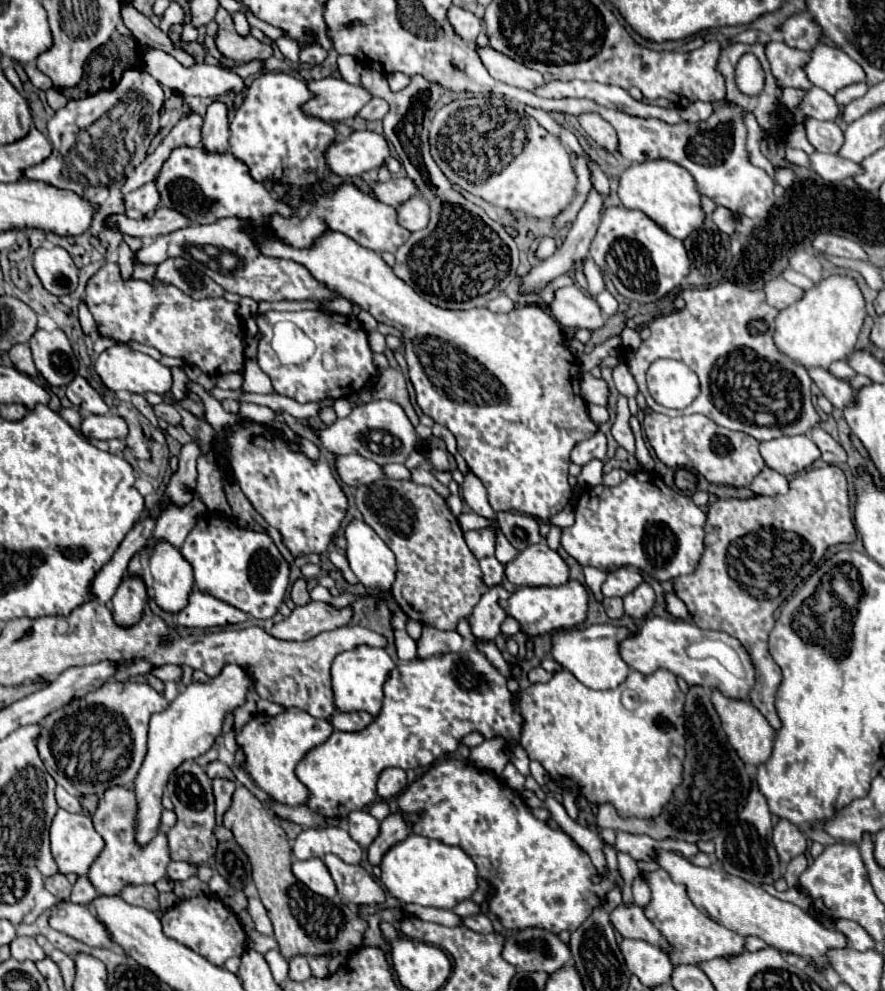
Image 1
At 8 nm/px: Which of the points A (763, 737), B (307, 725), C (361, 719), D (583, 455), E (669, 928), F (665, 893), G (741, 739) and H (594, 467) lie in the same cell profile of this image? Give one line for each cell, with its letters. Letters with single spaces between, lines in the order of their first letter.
A G
B
C
D
E F
H

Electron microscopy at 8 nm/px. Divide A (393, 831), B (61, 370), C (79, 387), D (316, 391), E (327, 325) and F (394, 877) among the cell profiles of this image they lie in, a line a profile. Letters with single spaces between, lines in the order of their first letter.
A
B
C
D E
F

